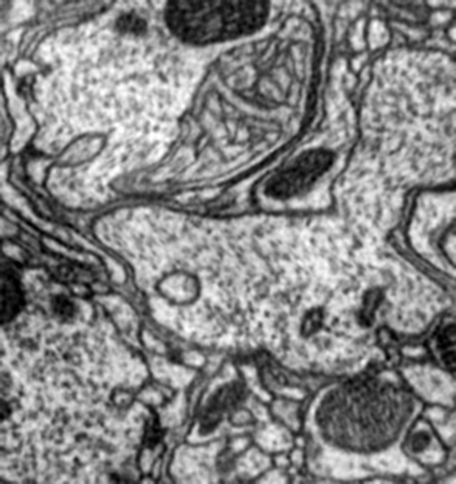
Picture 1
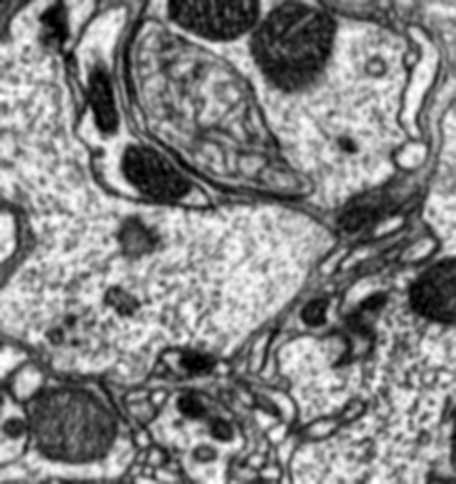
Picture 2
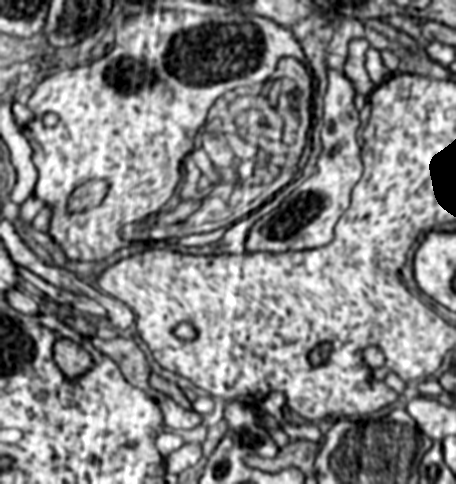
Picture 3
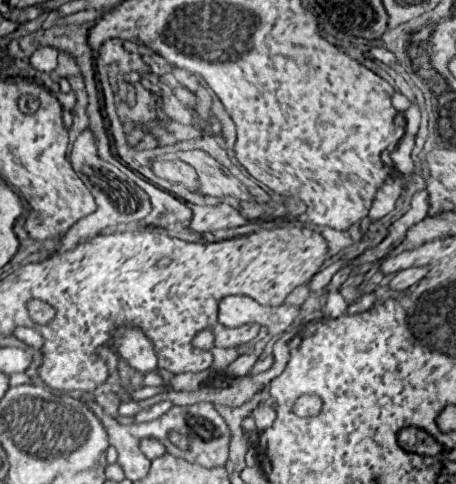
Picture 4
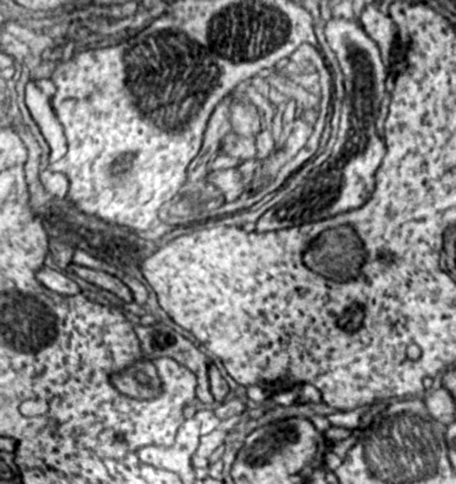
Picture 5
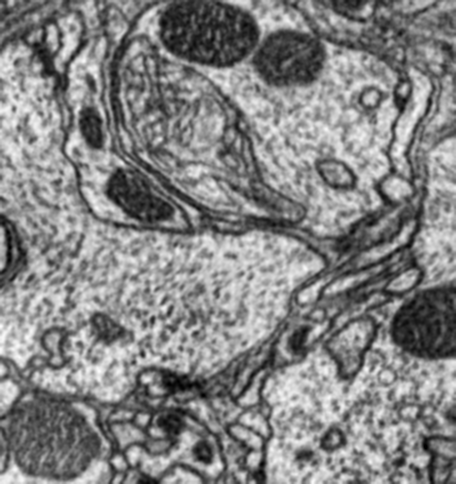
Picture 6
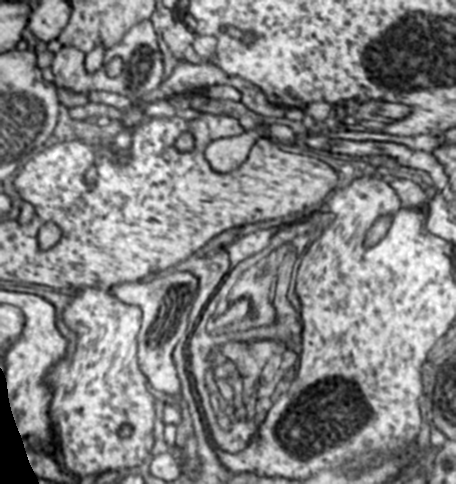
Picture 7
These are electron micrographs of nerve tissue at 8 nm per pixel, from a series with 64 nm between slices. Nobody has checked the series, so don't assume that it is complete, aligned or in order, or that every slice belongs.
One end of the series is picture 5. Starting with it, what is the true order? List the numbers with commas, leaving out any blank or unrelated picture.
5, 2, 6, 3, 1, 7, 4

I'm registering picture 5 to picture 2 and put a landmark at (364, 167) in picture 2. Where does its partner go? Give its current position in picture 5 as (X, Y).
(103, 196)

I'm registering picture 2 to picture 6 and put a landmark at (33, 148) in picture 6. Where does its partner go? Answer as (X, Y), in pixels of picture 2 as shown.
(43, 129)

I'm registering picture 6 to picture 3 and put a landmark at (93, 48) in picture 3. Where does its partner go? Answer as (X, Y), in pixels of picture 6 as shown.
(332, 27)

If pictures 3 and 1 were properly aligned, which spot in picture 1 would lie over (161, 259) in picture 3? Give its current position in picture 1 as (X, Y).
(156, 214)

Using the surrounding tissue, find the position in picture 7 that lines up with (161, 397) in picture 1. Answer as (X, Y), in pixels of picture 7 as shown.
(193, 47)

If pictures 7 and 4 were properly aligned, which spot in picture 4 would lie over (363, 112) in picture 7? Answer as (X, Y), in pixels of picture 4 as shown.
(379, 290)

